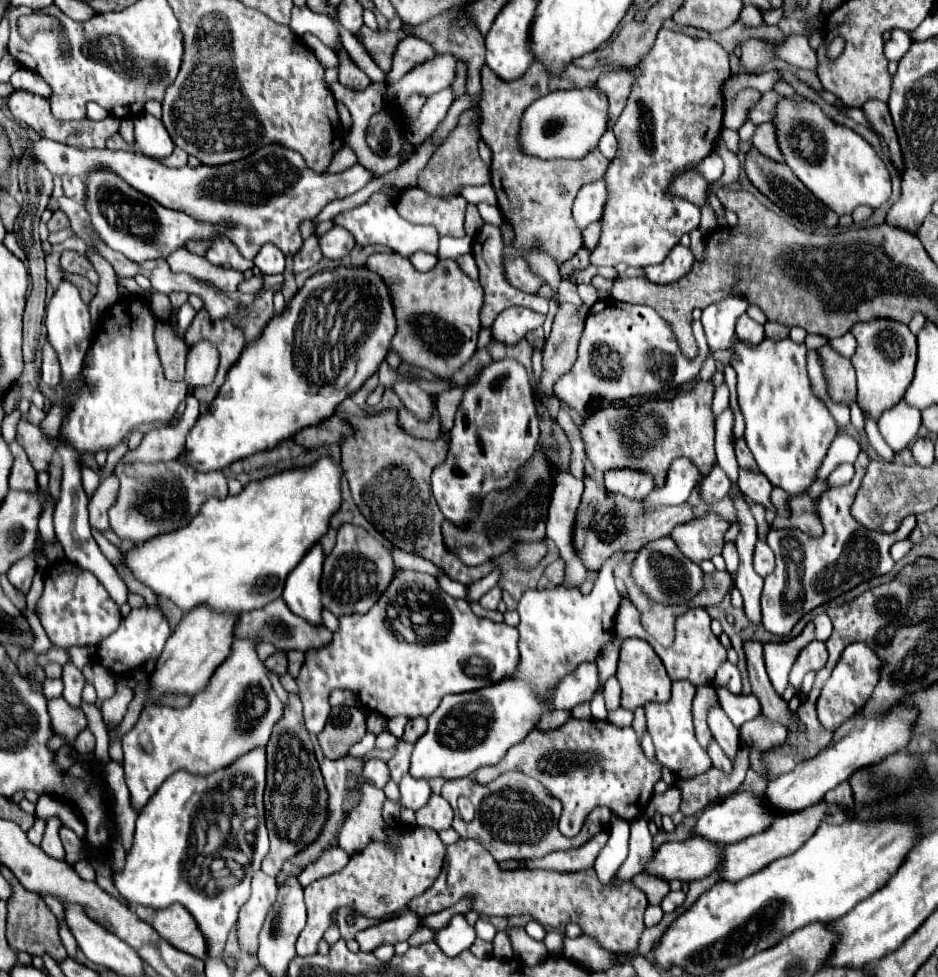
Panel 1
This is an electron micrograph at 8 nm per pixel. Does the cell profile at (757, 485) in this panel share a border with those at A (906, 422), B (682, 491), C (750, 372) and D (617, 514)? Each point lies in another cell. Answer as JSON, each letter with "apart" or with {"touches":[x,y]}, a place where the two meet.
{"A":"apart","B":"apart","C":{"touches":[766,478]},"D":"apart"}

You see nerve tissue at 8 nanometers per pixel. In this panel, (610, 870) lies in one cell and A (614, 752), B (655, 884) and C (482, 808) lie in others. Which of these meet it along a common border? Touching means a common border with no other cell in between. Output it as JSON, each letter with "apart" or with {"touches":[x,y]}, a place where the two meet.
{"A":{"touches":[620,817]},"B":"apart","C":{"touches":[609,823]}}

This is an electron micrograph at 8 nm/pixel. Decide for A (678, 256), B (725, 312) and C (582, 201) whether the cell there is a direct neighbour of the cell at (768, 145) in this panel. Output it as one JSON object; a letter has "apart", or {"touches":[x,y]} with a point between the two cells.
{"A":"apart","B":"apart","C":"apart"}

